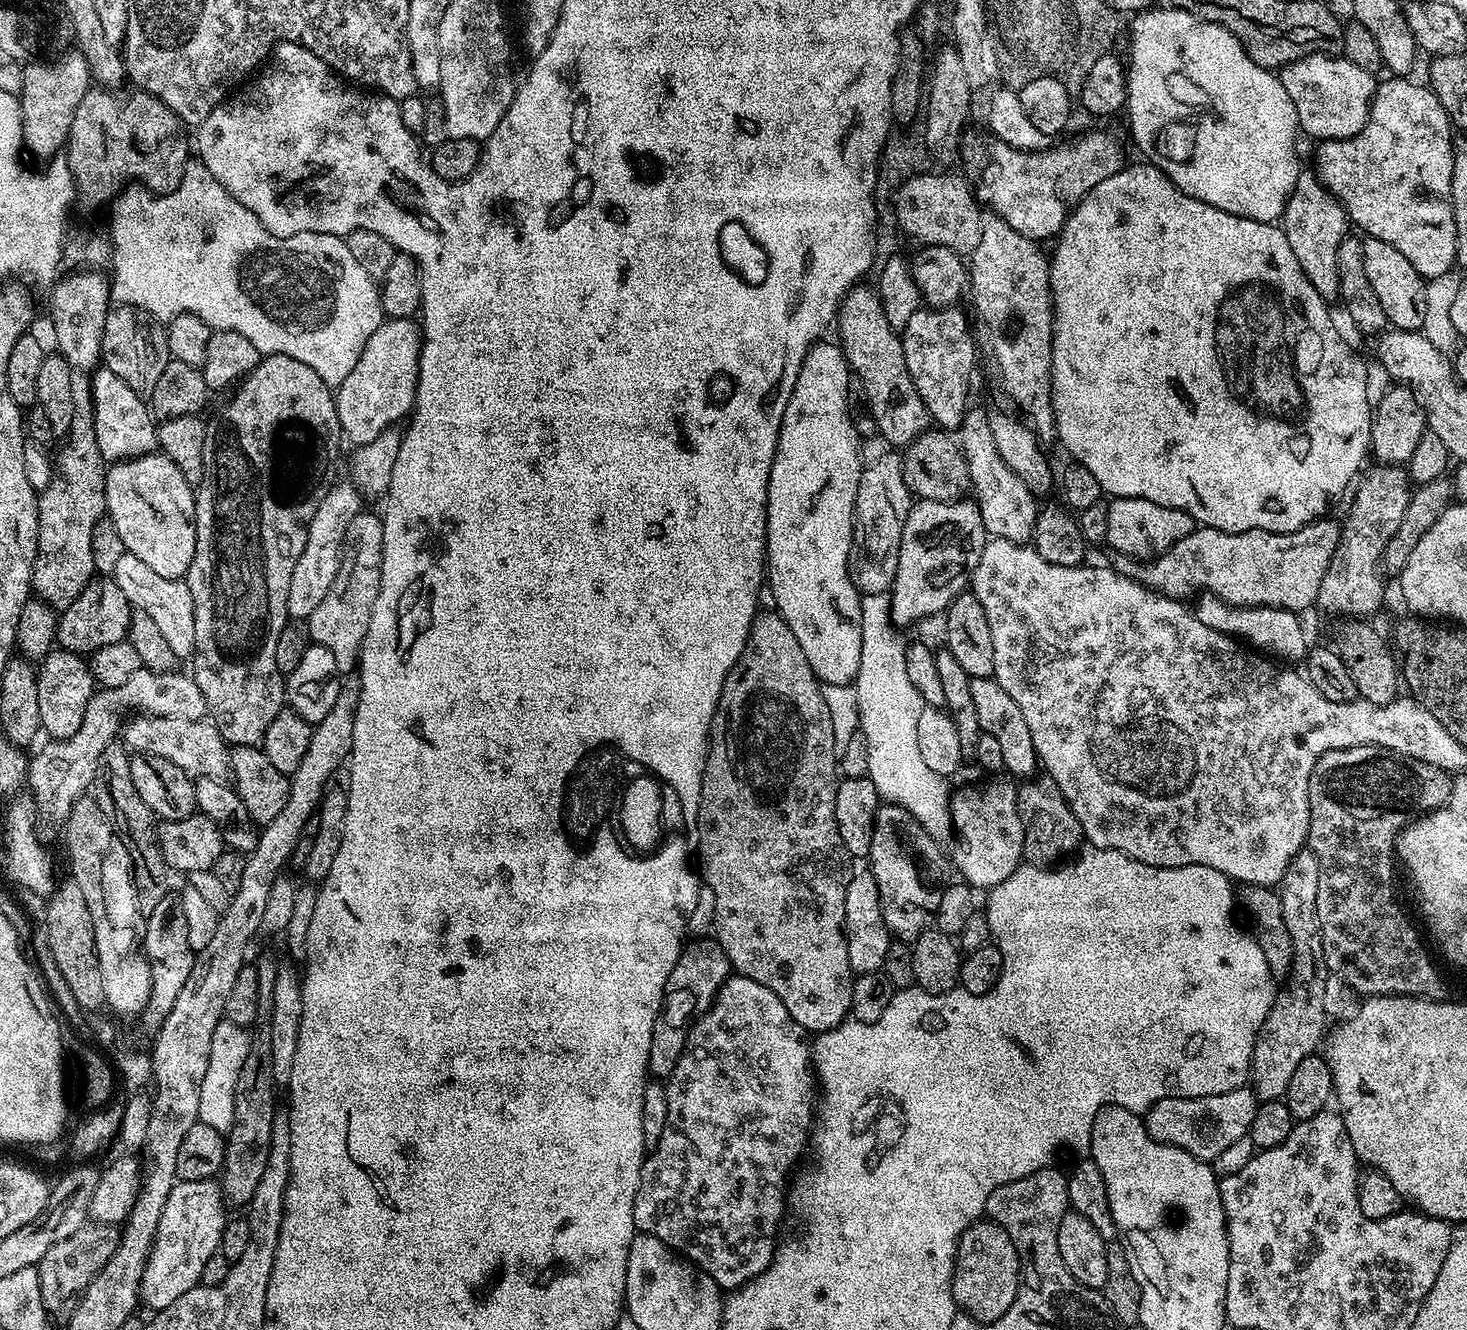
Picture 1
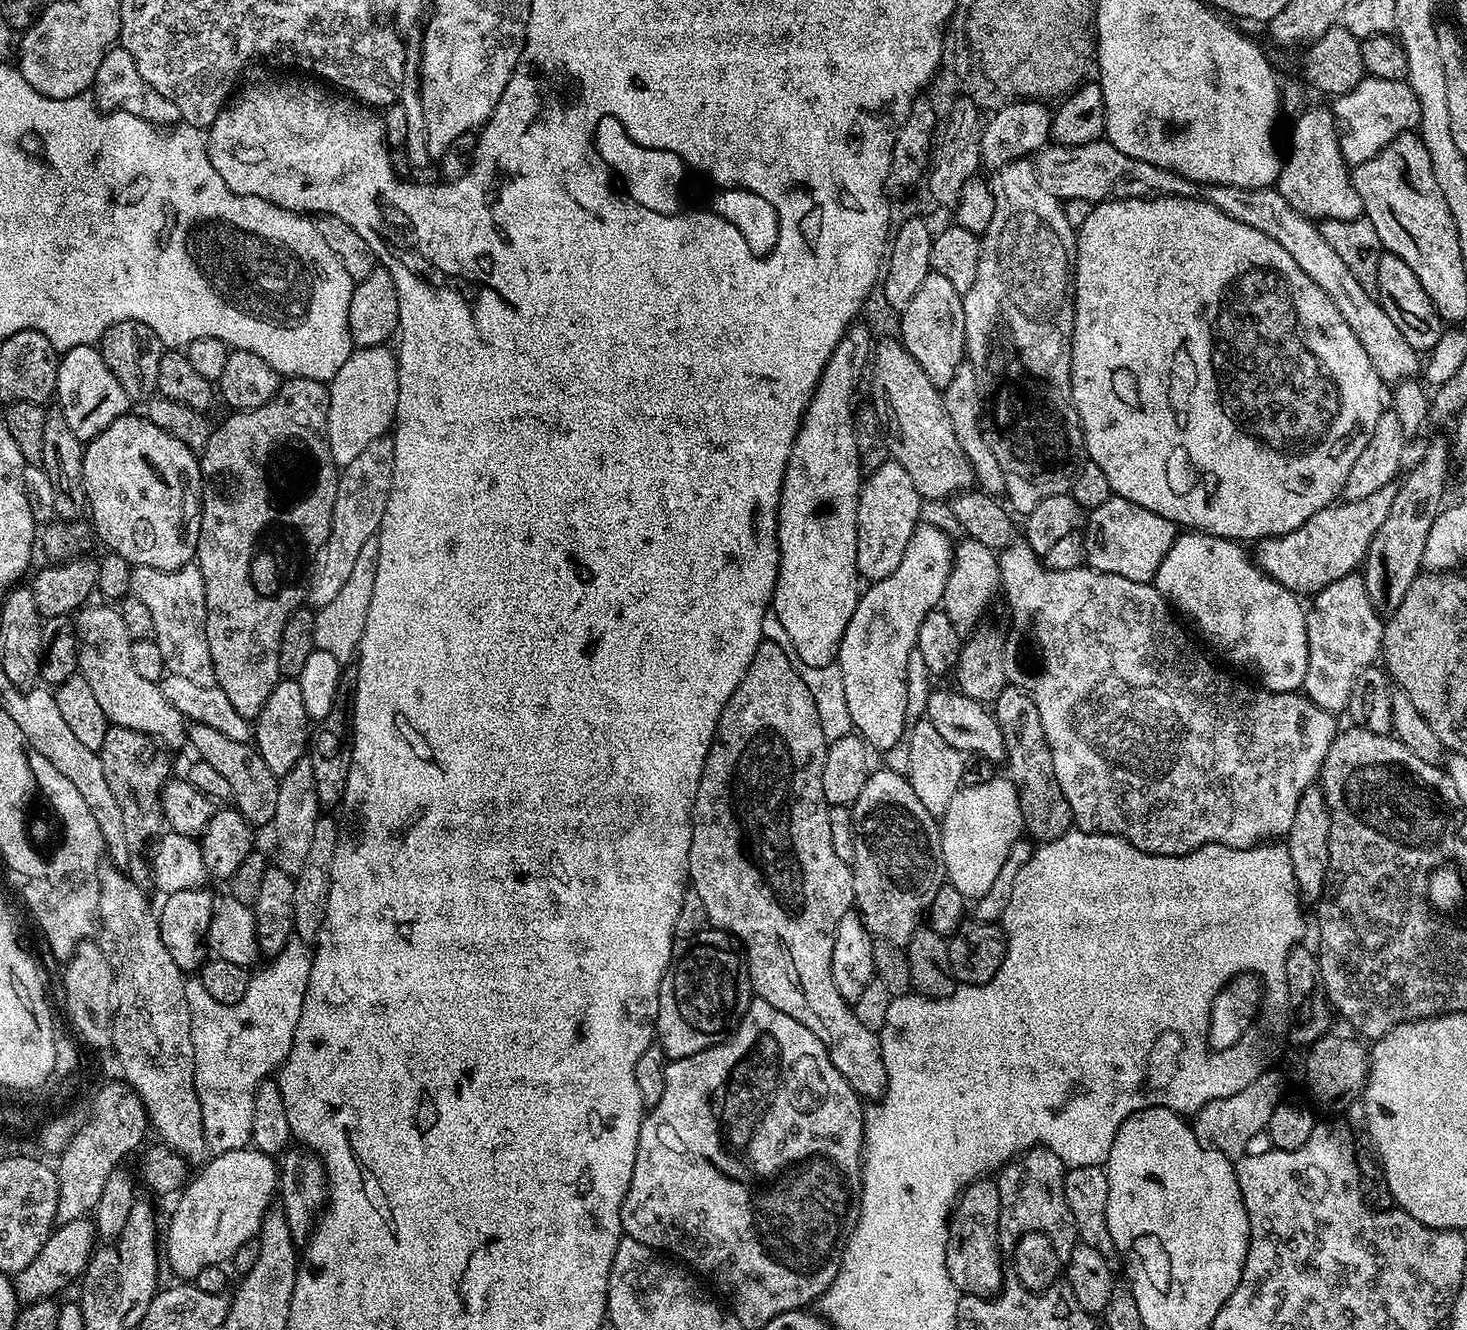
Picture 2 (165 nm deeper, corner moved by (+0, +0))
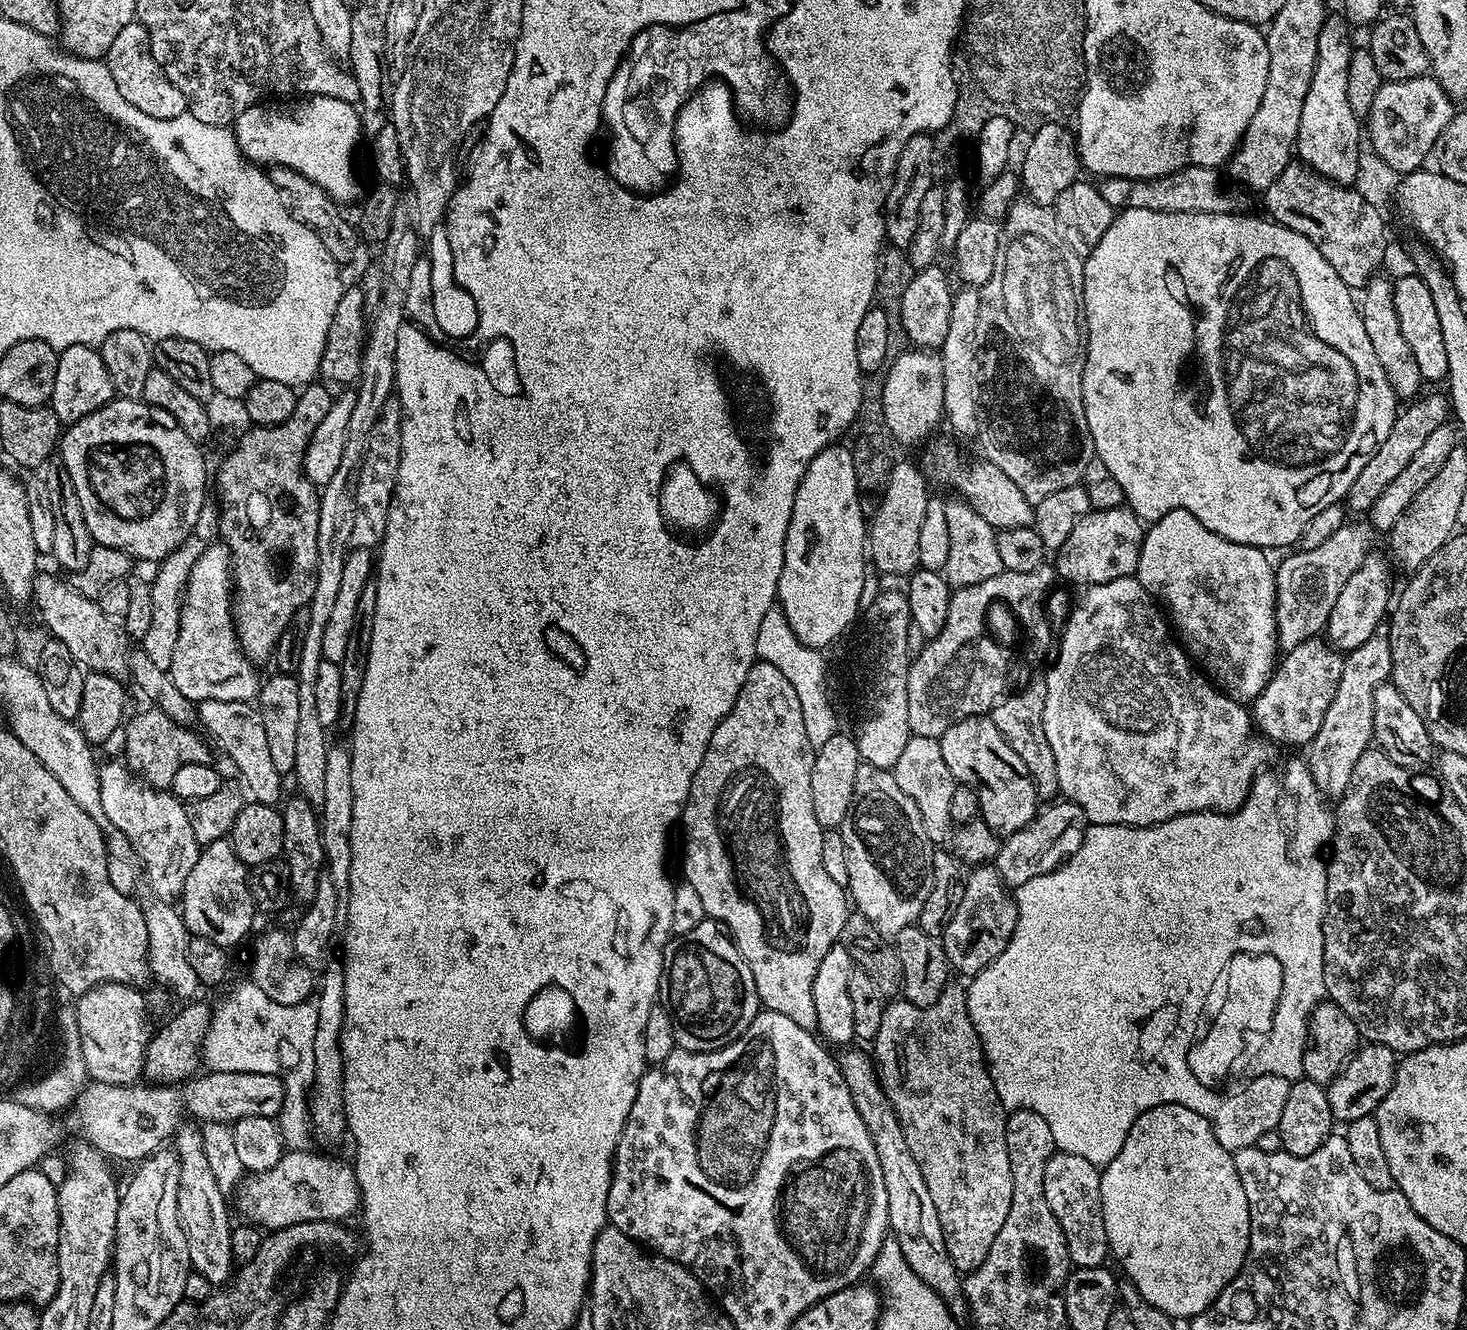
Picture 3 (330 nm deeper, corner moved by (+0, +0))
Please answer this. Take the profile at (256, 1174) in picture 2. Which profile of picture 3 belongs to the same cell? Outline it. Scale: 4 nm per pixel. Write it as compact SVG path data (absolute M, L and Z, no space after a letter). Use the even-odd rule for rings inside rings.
M288 1150L281 1156L278 1166L270 1166L270 1170L253 1172L245 1175L236 1185L234 1199L236 1208L249 1224L264 1230L289 1228L311 1220L347 1221L347 1216L357 1215L360 1208L360 1187L356 1181L356 1169L344 1160L334 1160L330 1156L311 1156L308 1150Z

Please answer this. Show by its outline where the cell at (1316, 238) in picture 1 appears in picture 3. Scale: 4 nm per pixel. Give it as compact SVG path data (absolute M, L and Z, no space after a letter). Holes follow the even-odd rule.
M1332 14L1324 21L1318 34L1318 58L1314 62L1314 78L1310 78L1310 90L1306 93L1306 102L1302 105L1302 122L1298 122L1298 138L1295 155L1299 163L1311 168L1319 176L1325 176L1336 184L1352 186L1358 171L1359 150L1362 145L1362 120L1350 110L1350 58L1354 51L1352 36L1348 33L1350 24L1343 15Z

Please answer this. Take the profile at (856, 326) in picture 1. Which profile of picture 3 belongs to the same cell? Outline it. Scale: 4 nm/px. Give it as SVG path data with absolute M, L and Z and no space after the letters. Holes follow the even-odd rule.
M933 439L924 448L929 447L924 452L924 464L922 463L922 471L933 485L945 484L948 488L957 488L964 503L978 510L978 514L982 514L982 518L986 518L986 522L990 522L990 526L997 530L1030 528L1035 525L1036 510L1033 501L1028 500L1026 494L1018 490L1017 484L1002 474L1002 470L998 470L998 466L983 458L977 458L973 464L964 464L954 445L938 439Z

